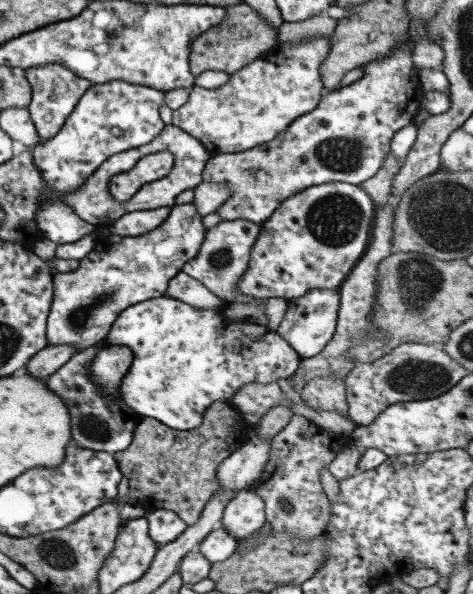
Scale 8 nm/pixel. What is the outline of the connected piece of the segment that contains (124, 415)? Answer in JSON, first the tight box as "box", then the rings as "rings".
{"box":[47,342,143,455],"rings":[[[101,342],[80,352],[76,351],[65,365],[47,377],[47,383],[49,383],[49,390],[55,392],[69,410],[73,443],[113,455],[116,451],[123,451],[131,445],[134,429],[143,417],[124,403],[124,399],[120,395],[120,385],[114,391],[115,396],[107,399],[100,385],[92,380],[88,367],[103,347],[106,347],[106,344]]]}

